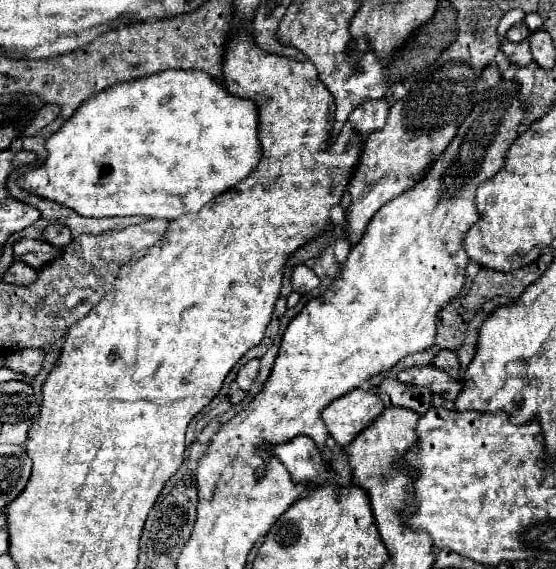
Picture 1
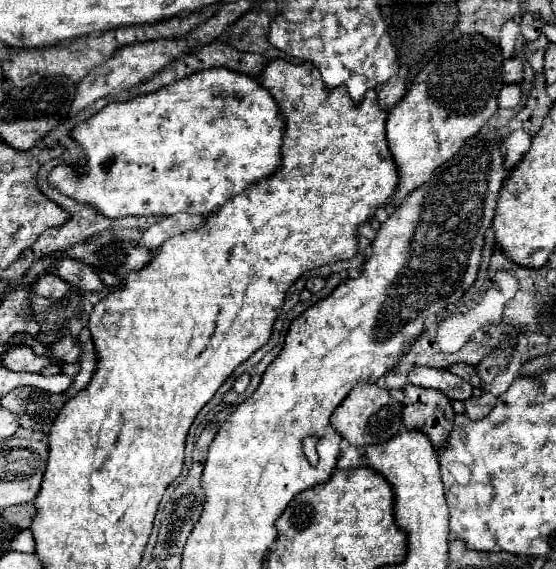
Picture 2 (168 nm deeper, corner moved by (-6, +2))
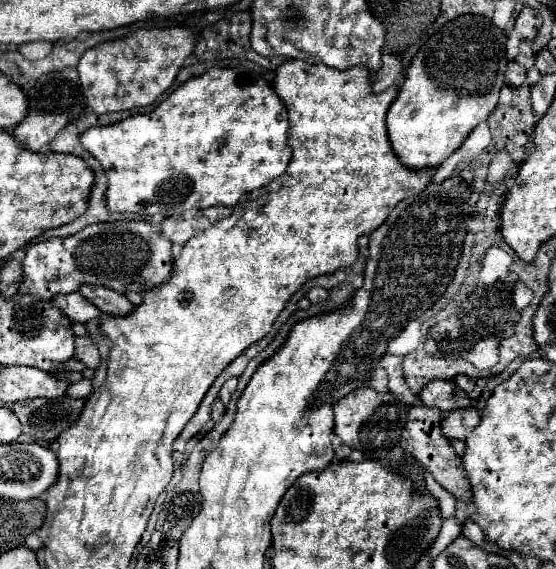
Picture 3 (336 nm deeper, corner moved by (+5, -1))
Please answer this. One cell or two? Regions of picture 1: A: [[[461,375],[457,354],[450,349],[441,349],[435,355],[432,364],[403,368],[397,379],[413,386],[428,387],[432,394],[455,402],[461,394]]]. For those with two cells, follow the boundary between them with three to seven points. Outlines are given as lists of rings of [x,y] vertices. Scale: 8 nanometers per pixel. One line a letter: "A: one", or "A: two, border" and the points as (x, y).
A: two, border (431, 364), (445, 371), (458, 379)

